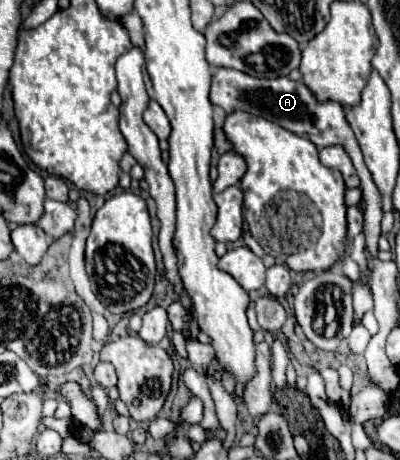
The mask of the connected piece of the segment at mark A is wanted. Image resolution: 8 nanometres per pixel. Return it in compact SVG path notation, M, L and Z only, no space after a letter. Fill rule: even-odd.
M216 68L212 76L212 88L210 88L210 102L214 106L224 108L226 114L242 110L252 116L270 120L282 128L286 128L292 134L298 134L302 138L308 138L316 148L326 148L326 146L342 146L346 154L352 158L354 168L358 170L358 176L362 180L362 200L366 204L364 210L364 236L366 236L366 250L370 252L372 258L378 256L378 238L380 238L380 220L382 220L382 194L378 192L378 186L374 184L370 170L364 164L362 150L358 146L358 140L348 126L344 118L342 104L334 100L324 100L320 102L310 88L306 88L304 82L294 82L288 76L280 76L274 80L268 78L254 78L244 72L238 72L234 68Z

